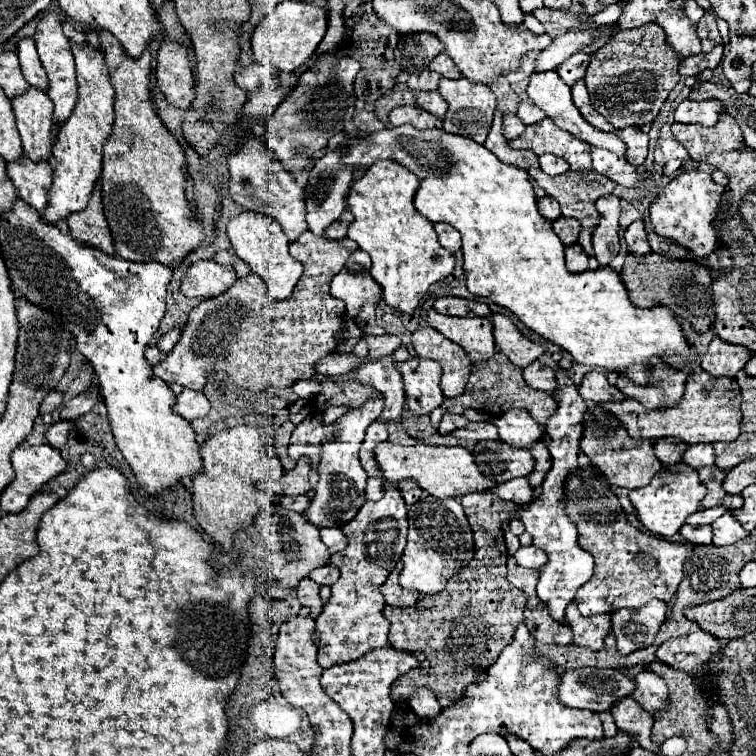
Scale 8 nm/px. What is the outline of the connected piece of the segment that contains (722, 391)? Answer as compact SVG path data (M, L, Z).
M704 370L688 374L682 400L674 406L650 410L644 404L640 404L638 400L626 398L622 402L604 404L604 410L608 410L608 414L616 416L624 424L628 434L636 440L638 440L638 436L644 440L660 440L660 438L674 436L674 438L682 440L684 444L734 442L740 434L740 422L742 422L740 388L738 388L736 380L728 378L728 376L714 378L712 374L708 374Z

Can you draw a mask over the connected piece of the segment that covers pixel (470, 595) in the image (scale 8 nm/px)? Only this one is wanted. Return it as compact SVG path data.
M484 492L464 496L462 508L474 534L474 560L450 578L448 590L444 590L444 594L424 596L410 608L386 606L384 610L384 616L392 624L388 636L390 644L398 650L408 652L422 650L430 660L430 670L414 668L393 684L391 697L394 700L394 724L400 722L406 712L410 712L408 698L412 696L414 686L432 690L442 708L452 704L458 696L464 694L468 684L484 678L488 666L492 666L508 642L512 642L516 626L524 622L526 594L522 590L516 590L506 580L508 550L504 544L504 532L500 528L500 524L512 516L512 510L518 508L518 504Z

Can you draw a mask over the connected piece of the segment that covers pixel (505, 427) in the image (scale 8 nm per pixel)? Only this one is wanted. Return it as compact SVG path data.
M512 408L500 416L490 418L490 422L498 428L500 440L516 448L530 448L532 442L538 442L544 436L544 430L522 408Z

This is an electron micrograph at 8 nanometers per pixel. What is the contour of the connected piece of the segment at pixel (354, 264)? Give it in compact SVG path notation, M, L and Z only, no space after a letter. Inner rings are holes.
M354 250L344 268L330 284L332 296L346 302L346 312L354 318L366 300L380 300L380 284L370 276L370 256L364 250Z

